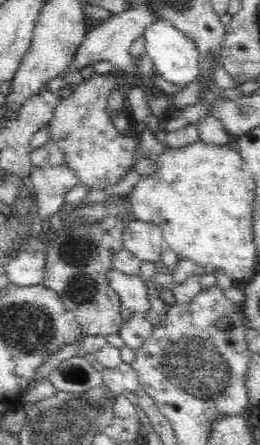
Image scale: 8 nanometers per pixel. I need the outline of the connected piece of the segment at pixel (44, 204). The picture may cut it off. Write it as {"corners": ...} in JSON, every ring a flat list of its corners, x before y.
{"corners":[[62,165,45,170,33,167,30,177,40,222,43,224,48,219,55,221,59,209,65,203,66,194,76,185,76,178]]}

